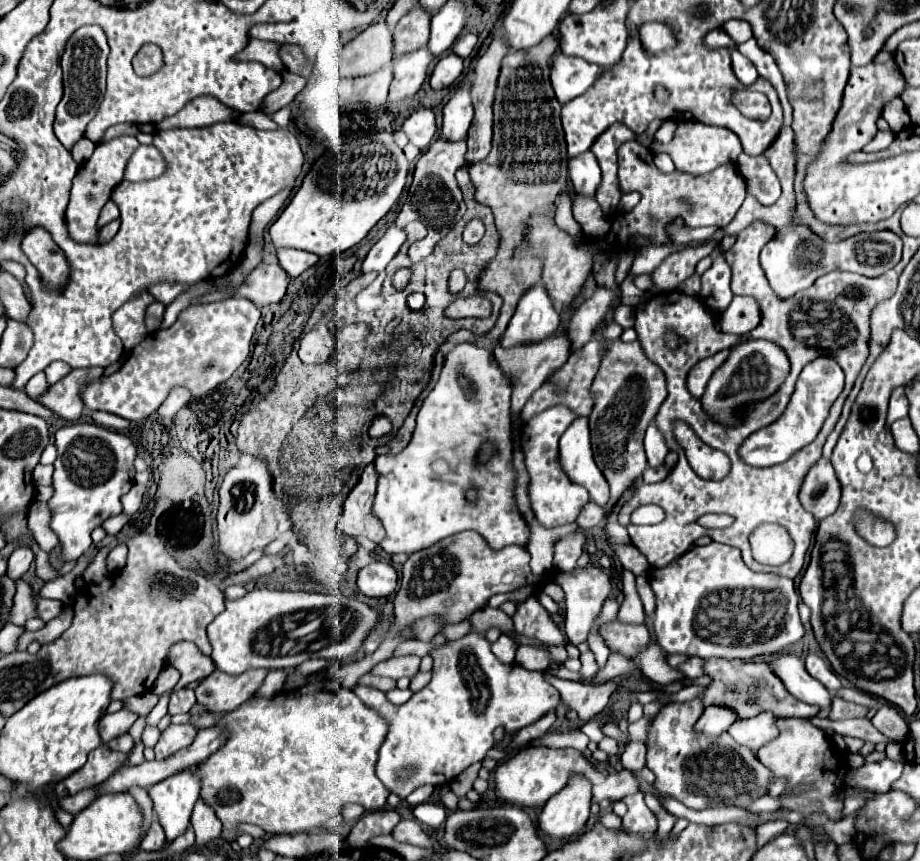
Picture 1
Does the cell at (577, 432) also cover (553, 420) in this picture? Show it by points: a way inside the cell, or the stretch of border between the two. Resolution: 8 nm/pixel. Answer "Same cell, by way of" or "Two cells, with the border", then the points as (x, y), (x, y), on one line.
Two cells, with the border (576, 417), (576, 420), (561, 436), (559, 442), (560, 463), (567, 476), (575, 484), (580, 484), (589, 491), (590, 501)

